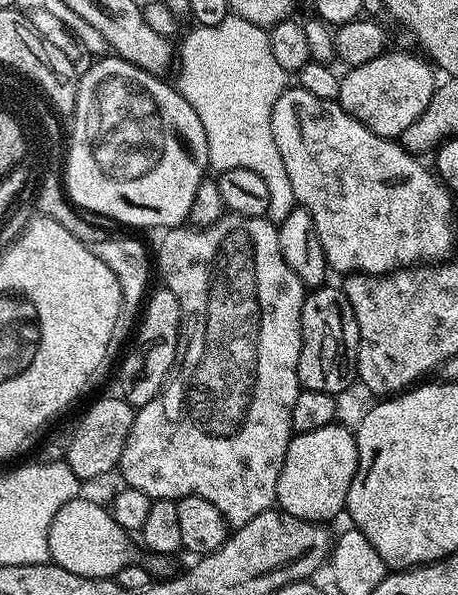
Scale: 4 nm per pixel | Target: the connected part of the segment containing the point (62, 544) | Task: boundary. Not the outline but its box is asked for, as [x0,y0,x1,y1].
[49,496,130,577]

